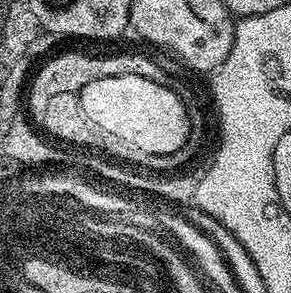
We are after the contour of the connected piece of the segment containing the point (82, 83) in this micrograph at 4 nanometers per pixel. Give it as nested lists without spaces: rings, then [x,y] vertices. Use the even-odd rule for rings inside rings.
[[[138,50],[120,52],[117,56],[91,56],[88,52],[60,52],[43,61],[44,70],[40,72],[39,79],[35,80],[35,87],[26,94],[26,108],[31,113],[42,110],[42,106],[49,97],[59,92],[69,92],[73,88],[85,88],[90,82],[98,82],[98,78],[114,78],[134,74],[138,78],[150,78],[150,82],[158,82],[158,86],[166,86],[174,90],[179,96],[187,97],[188,88],[172,72],[163,68],[159,59],[143,56]]]

